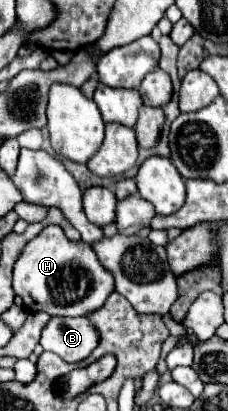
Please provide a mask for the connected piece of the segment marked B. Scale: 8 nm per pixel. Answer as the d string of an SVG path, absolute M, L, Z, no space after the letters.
M52 316L42 330L40 346L58 354L66 362L80 362L98 344L98 332L88 318Z

